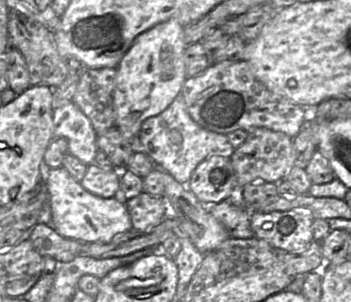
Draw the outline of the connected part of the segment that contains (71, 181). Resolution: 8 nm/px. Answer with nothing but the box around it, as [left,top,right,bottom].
[47,167,133,243]

